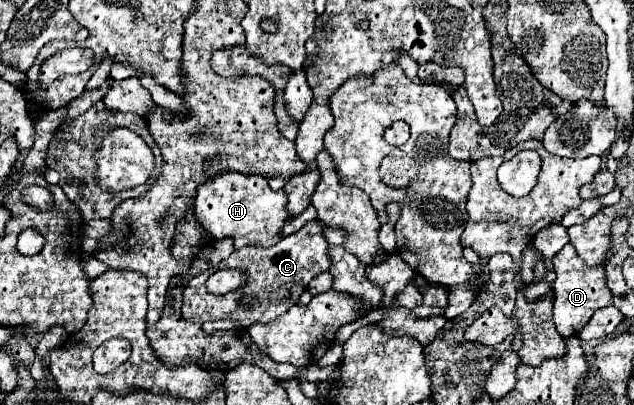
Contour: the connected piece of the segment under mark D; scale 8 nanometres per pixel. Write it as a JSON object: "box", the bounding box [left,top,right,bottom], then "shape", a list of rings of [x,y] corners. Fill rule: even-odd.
{"box":[553,244,613,336],"shape":[[[567,244],[561,252],[555,254],[553,266],[557,272],[557,280],[553,284],[553,322],[561,336],[573,336],[579,334],[583,324],[589,322],[595,310],[611,306],[613,294],[607,288],[607,276],[605,268],[589,268],[575,250],[571,250],[571,244]]]}

